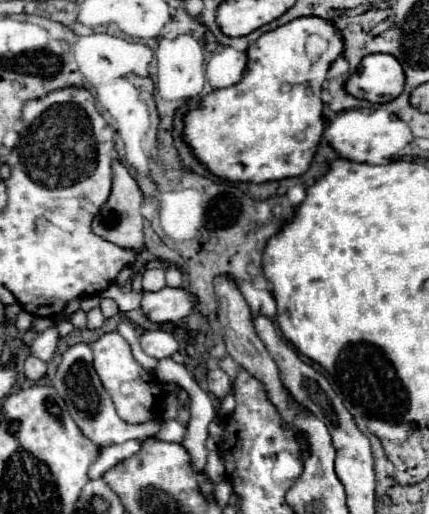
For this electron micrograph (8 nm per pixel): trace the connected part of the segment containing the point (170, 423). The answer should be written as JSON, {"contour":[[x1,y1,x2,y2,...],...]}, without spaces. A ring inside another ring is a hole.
{"contour":[[162,420,162,428,156,434,156,438,164,442,182,442,184,436,186,436,186,426,182,426,176,420]]}

